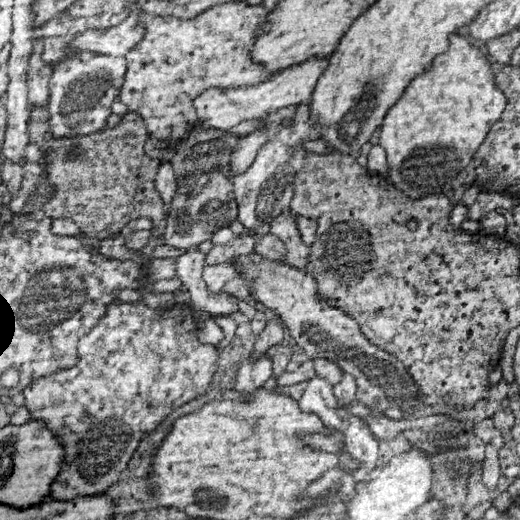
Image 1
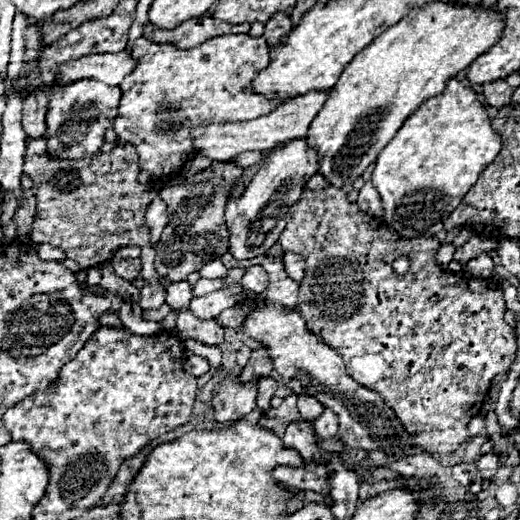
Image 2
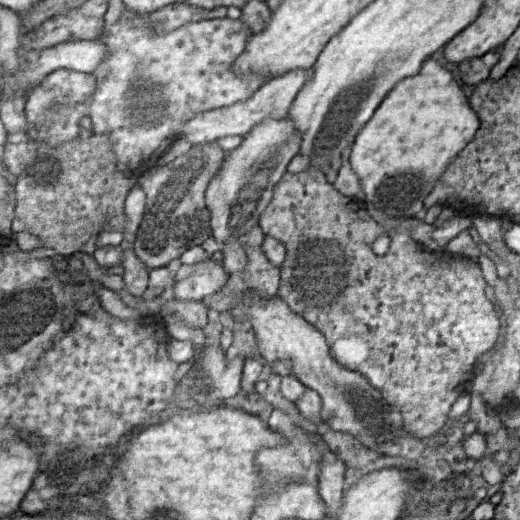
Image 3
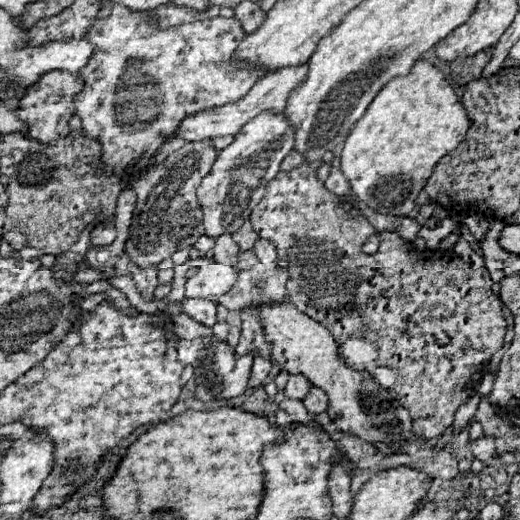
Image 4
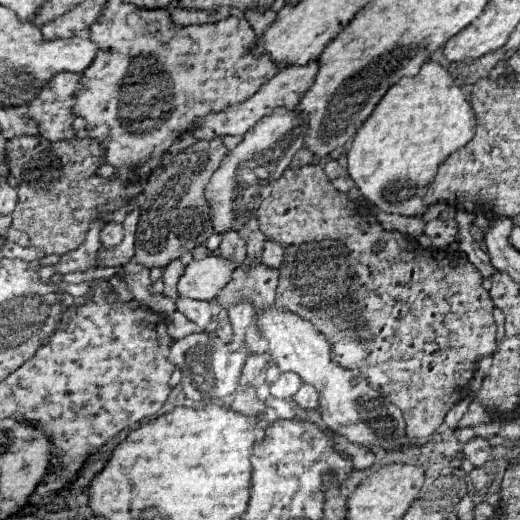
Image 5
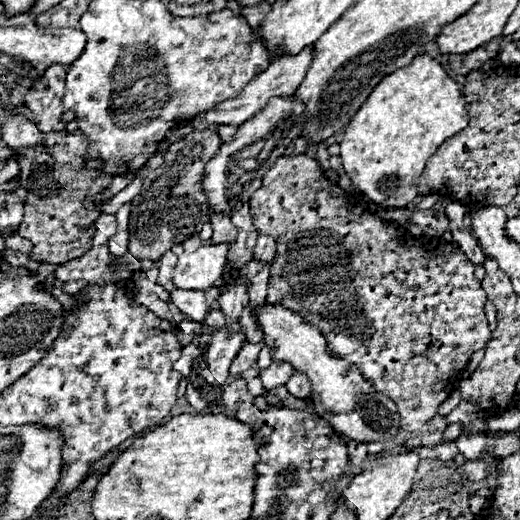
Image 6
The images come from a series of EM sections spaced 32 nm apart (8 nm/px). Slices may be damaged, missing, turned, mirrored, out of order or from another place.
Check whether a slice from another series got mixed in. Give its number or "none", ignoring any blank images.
none

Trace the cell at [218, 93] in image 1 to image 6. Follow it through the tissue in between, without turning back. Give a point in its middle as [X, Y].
[283, 78]

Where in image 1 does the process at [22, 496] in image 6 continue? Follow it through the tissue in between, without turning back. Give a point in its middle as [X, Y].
[16, 467]

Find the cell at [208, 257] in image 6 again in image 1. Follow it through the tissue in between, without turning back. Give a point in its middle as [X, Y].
[218, 276]

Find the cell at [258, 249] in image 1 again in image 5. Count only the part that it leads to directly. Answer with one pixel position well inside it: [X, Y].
[233, 247]

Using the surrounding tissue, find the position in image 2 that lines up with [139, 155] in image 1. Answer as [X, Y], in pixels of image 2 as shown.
[132, 184]

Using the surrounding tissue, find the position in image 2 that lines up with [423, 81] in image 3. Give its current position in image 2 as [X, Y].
[446, 101]

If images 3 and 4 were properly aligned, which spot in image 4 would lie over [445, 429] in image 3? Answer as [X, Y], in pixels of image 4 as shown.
[453, 429]

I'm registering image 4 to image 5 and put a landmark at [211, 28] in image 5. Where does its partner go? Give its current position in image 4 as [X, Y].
[203, 28]

